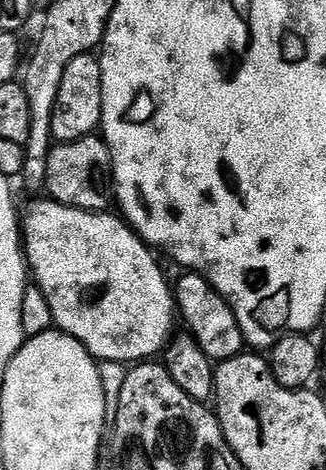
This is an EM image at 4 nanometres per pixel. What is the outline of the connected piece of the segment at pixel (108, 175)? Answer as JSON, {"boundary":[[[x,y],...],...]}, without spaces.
{"boundary":[[[97,135],[85,136],[67,144],[55,143],[46,155],[46,179],[49,199],[69,208],[79,208],[85,212],[104,212],[112,204],[112,173],[110,151],[105,139]]]}

